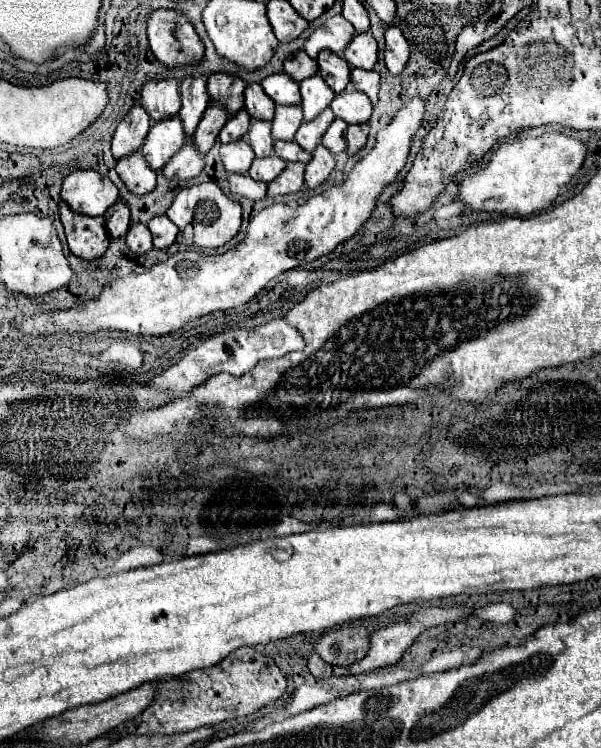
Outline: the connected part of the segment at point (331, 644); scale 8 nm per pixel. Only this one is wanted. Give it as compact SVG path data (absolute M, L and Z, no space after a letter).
M344 625L322 633L314 641L314 653L330 665L352 665L368 653L372 629L366 625Z

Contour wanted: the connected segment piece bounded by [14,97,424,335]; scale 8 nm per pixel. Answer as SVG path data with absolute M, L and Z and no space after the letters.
M416 97L396 113L396 117L392 119L392 123L388 127L384 127L378 133L374 149L354 165L354 169L350 171L350 175L346 177L346 181L342 185L330 187L322 195L314 195L298 207L290 207L286 203L274 203L268 209L262 209L250 221L246 237L236 247L232 247L230 251L216 253L216 255L206 255L202 251L182 251L182 253L172 255L164 263L152 265L152 269L148 273L128 275L128 277L112 281L102 291L102 295L98 299L92 299L88 303L70 307L70 309L64 309L64 311L56 311L54 315L20 317L14 323L24 333L40 333L40 335L54 333L58 329L62 329L62 331L88 331L88 333L90 331L102 331L102 329L116 329L116 331L128 331L128 333L134 333L134 335L166 335L166 333L178 331L190 319L202 317L202 315L212 313L212 311L232 309L232 307L248 303L258 291L262 291L280 273L284 273L288 269L294 269L294 267L304 267L304 265L312 263L314 259L334 251L338 243L356 235L356 231L372 217L372 211L374 211L376 201L378 201L380 193L384 191L384 187L390 185L396 179L398 171L404 167L406 157L408 157L408 149L410 149L410 139L416 133L416 129L420 127L422 115L424 115L424 101L420 97Z

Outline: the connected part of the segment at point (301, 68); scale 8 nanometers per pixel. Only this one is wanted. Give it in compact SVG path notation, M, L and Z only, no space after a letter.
M294 51L292 55L286 57L284 61L284 71L294 79L294 81L304 81L312 75L318 73L318 63L316 59L308 57L304 51Z

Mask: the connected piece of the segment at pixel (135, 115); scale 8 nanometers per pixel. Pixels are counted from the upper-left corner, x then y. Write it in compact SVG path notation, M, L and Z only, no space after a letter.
M136 103L128 115L120 121L114 137L112 137L112 155L114 159L126 157L134 151L138 151L146 139L146 133L150 129L150 115L146 109Z

